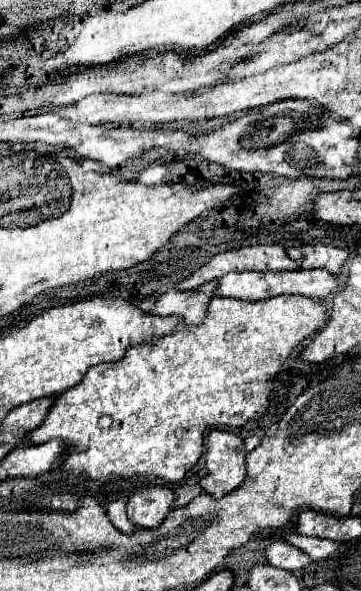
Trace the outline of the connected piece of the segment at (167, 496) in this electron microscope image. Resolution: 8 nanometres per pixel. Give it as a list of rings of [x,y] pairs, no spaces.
[[[143,485],[129,495],[127,515],[133,525],[157,527],[171,509],[175,493],[165,485]]]

